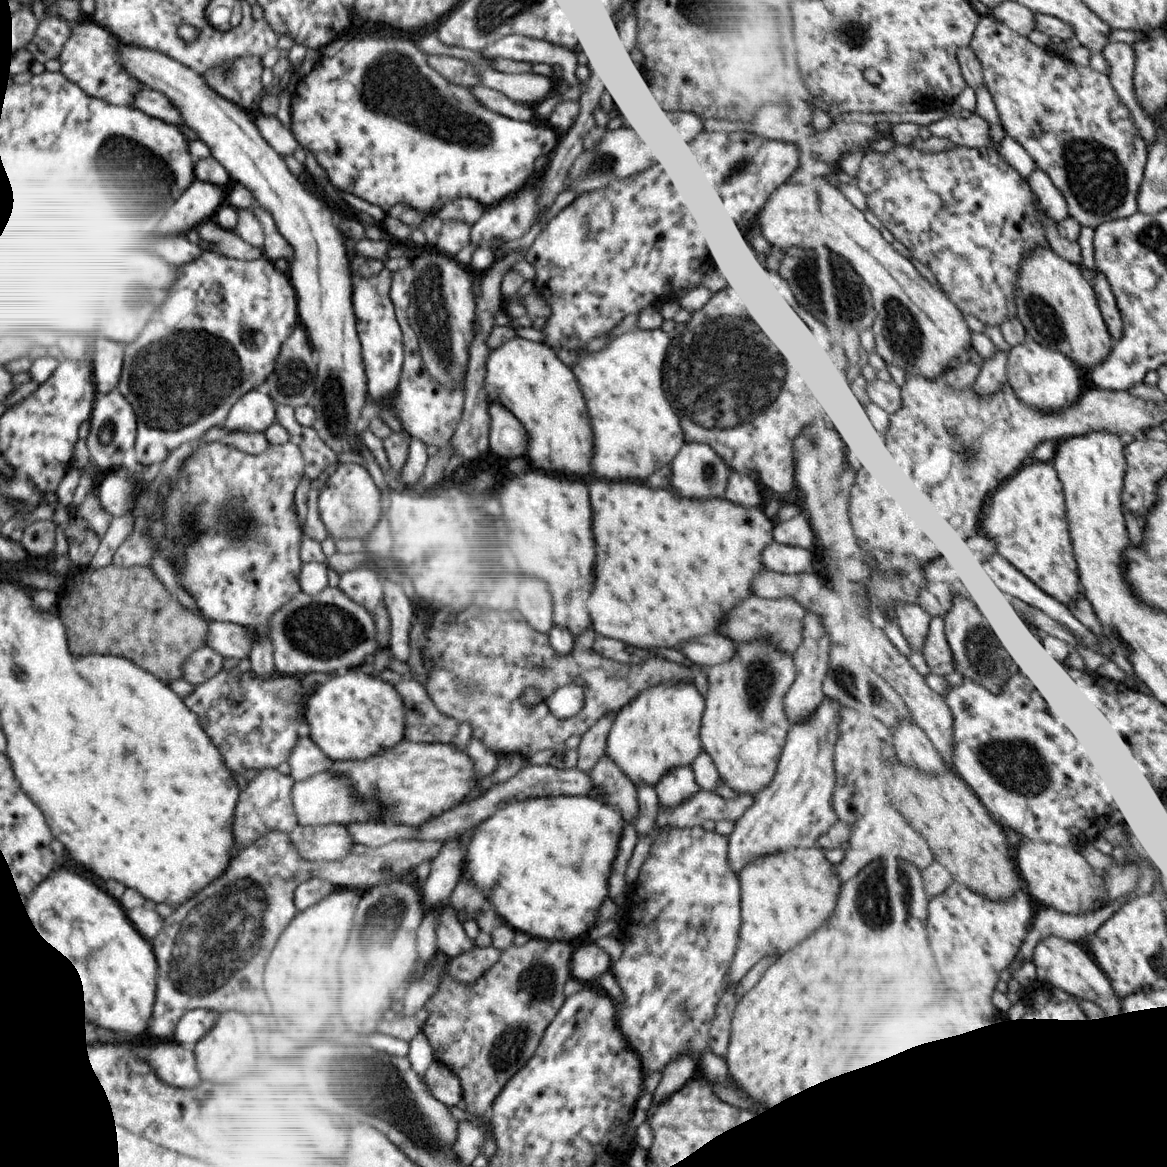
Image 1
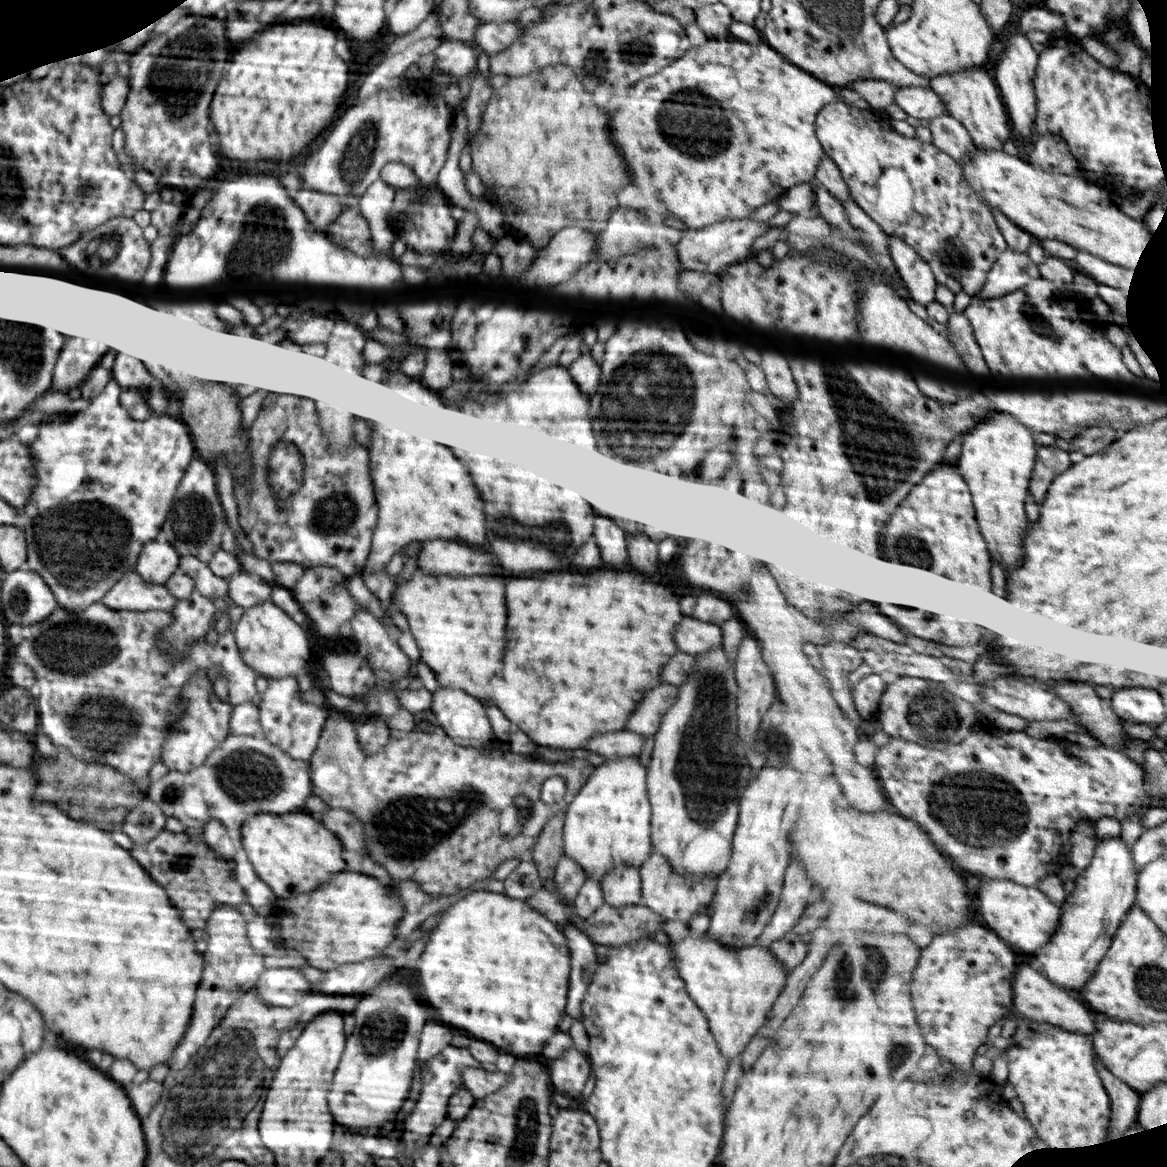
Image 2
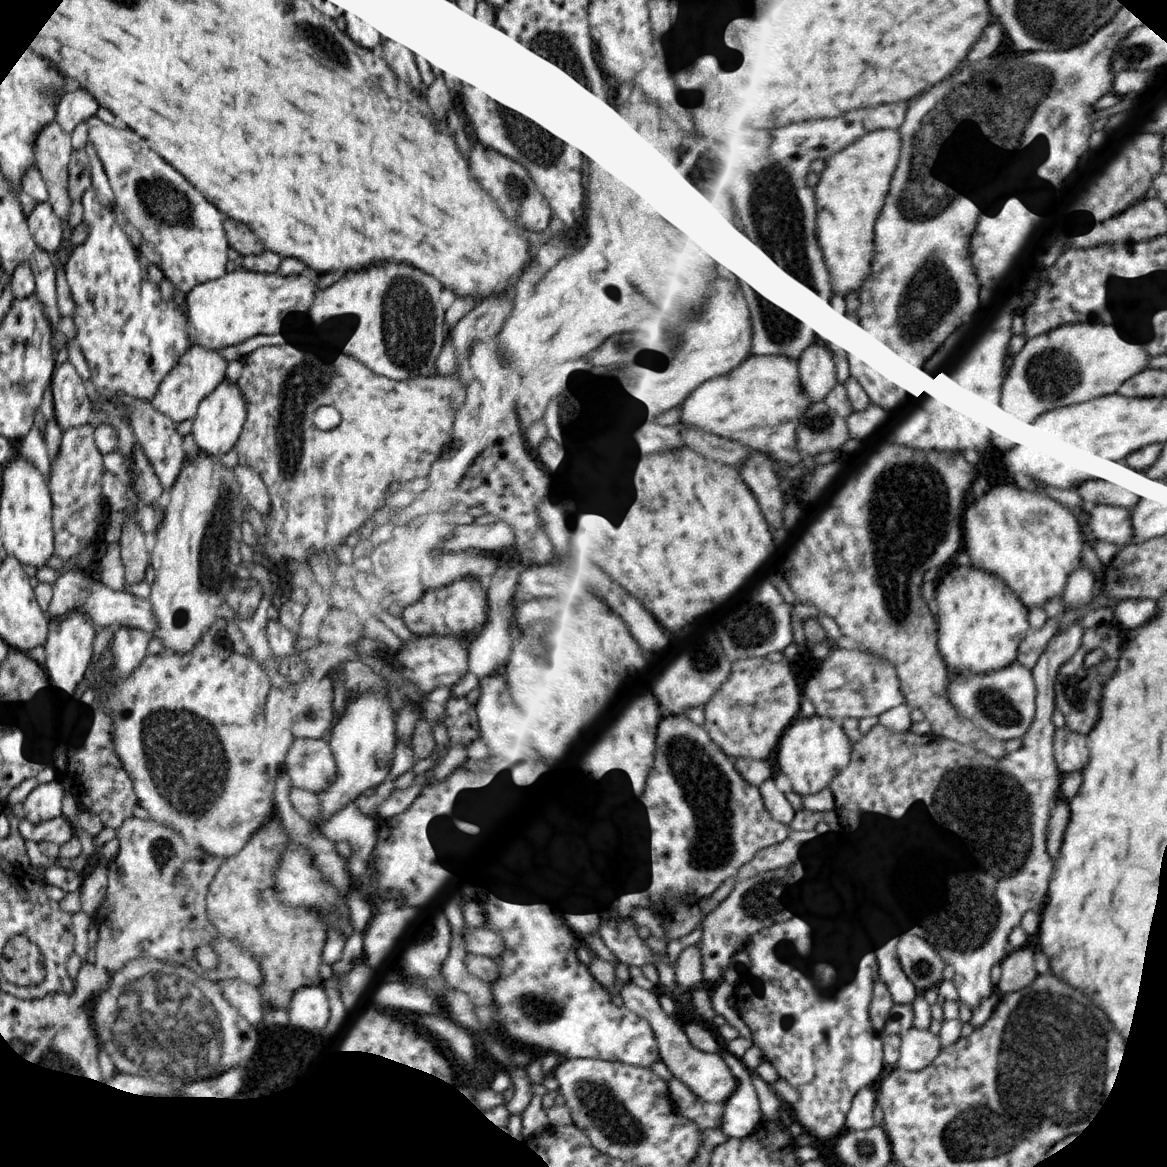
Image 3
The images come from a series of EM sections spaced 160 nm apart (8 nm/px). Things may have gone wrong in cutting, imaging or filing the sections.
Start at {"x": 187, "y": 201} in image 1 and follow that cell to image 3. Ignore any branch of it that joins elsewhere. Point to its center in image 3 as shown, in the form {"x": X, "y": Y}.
{"x": 709, "y": 1078}

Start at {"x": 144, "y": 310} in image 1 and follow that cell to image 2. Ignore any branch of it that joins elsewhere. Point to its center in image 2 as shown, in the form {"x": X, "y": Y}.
{"x": 8, "y": 468}

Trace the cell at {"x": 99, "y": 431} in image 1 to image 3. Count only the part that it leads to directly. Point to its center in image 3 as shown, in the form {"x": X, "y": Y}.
{"x": 922, "y": 965}

